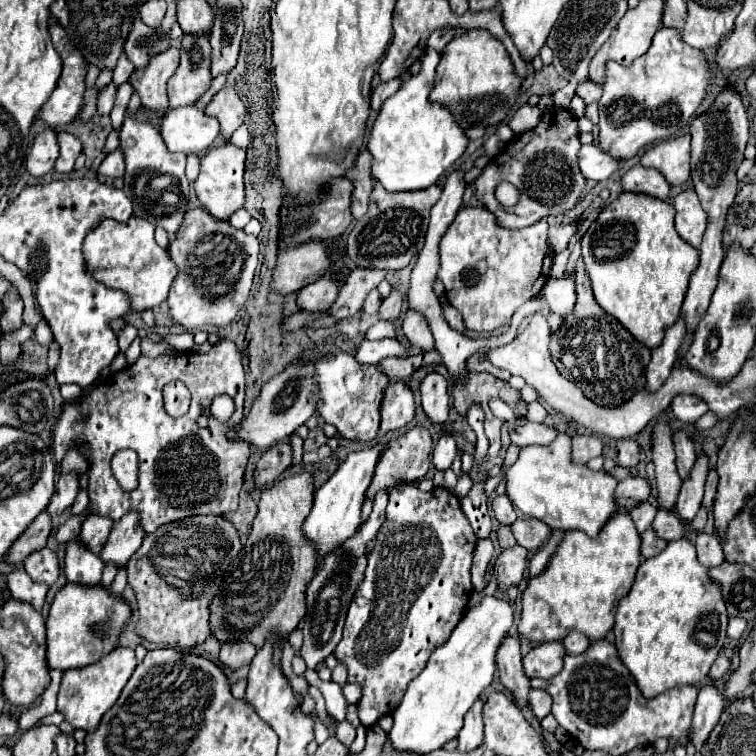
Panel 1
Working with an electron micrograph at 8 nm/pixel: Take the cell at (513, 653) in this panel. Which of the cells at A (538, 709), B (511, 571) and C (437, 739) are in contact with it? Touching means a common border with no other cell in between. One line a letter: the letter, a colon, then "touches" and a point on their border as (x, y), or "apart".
A: touches (529, 698)
B: apart
C: touches (495, 656)

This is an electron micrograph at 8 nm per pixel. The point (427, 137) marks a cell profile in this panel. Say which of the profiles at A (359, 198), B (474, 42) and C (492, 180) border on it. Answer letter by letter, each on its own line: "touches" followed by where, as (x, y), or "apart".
A: touches (372, 161)
B: touches (441, 103)
C: apart

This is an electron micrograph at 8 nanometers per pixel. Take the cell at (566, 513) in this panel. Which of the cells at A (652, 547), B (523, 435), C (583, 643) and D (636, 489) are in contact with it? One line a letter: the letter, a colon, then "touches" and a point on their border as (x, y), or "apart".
A: apart
B: touches (543, 445)
C: apart
D: touches (615, 496)

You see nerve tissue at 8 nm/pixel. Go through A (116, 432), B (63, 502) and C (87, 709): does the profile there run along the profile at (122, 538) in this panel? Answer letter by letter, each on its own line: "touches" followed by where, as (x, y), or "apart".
A: touches (140, 518)
B: apart
C: apart

